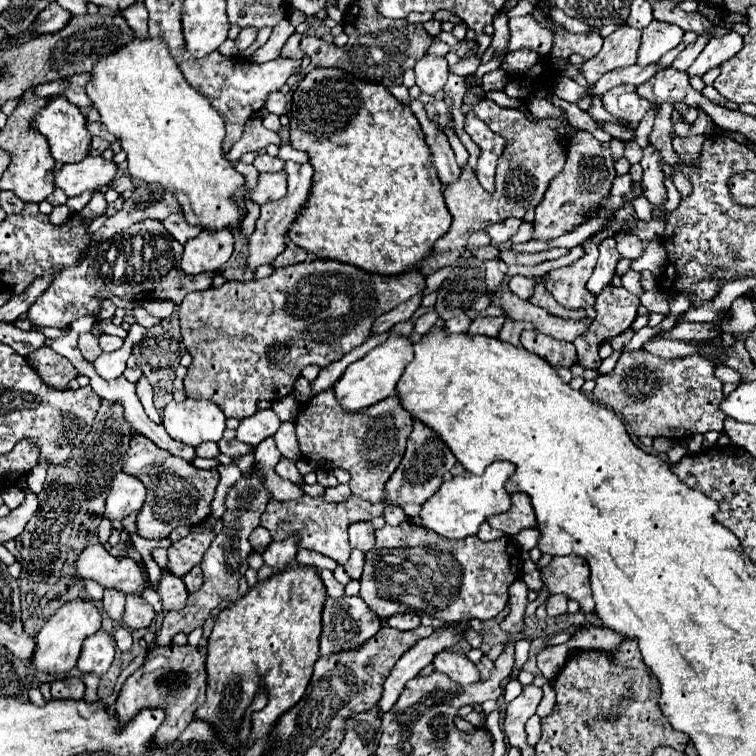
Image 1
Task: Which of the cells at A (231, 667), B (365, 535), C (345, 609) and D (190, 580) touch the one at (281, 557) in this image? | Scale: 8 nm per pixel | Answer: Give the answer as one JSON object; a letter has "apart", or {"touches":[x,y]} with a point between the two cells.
{"A":{"touches":[285,567]},"B":"apart","C":"apart","D":"apart"}

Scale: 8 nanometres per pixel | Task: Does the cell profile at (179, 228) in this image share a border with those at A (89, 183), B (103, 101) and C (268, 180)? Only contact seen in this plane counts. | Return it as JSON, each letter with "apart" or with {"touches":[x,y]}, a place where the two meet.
{"A":"apart","B":{"touches":[191,223]},"C":"apart"}

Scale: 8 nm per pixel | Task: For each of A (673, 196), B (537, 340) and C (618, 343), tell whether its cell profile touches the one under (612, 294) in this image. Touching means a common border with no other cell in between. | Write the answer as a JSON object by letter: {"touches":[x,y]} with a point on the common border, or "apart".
{"A":"apart","B":{"touches":[576,351]},"C":{"touches":[619,333]}}

